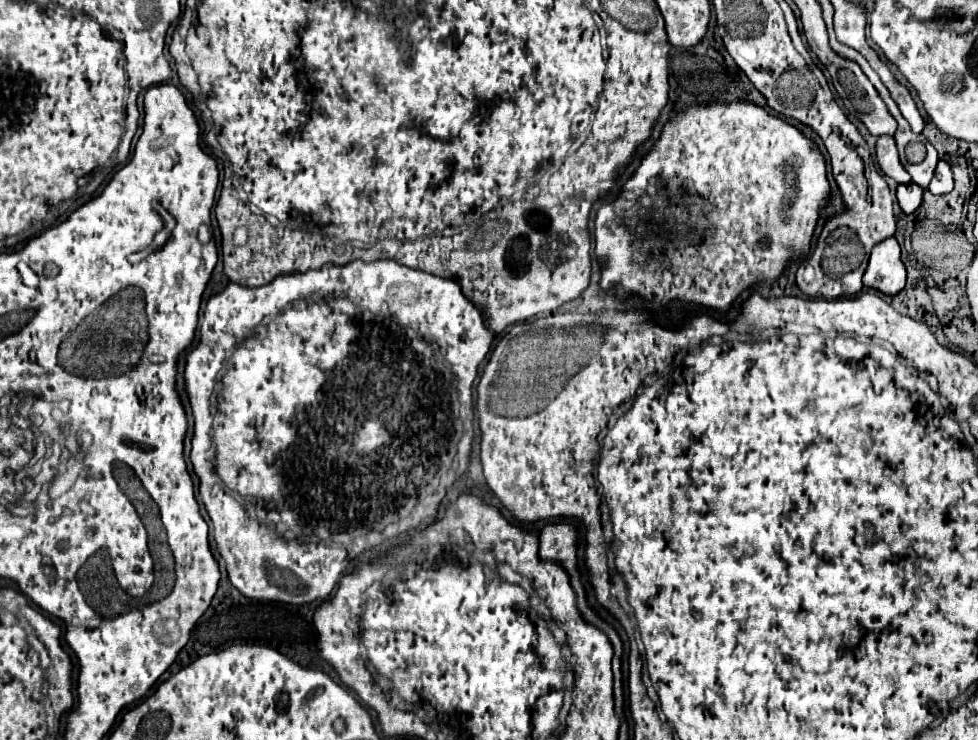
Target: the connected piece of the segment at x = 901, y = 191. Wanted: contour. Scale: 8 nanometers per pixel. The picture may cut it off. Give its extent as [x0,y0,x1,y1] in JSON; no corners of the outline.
[896,184,922,214]

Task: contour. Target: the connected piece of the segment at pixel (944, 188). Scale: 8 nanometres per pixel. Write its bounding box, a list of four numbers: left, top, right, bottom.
[928,160,954,194]

